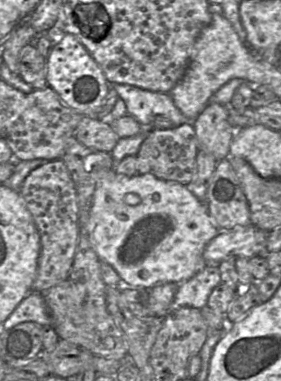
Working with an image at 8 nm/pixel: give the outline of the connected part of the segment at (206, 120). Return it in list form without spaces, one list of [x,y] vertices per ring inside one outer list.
[[[207,103],[191,121],[198,141],[198,149],[213,155],[218,161],[228,158],[235,128],[228,117],[228,105]]]

